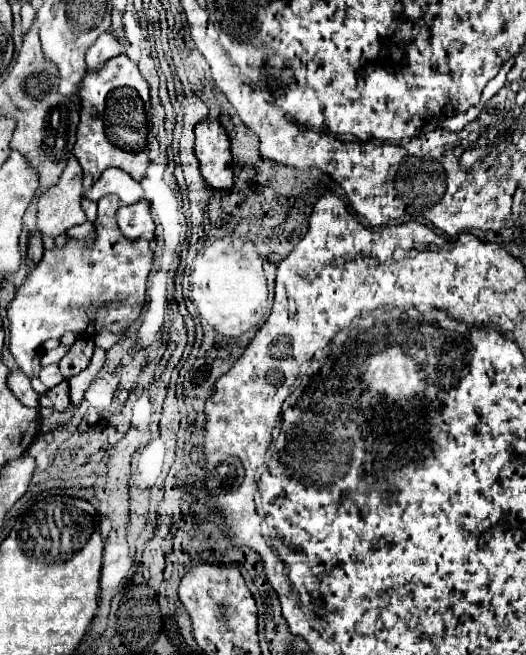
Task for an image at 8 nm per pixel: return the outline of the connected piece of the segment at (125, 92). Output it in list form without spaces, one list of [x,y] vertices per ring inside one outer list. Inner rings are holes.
[[[116,55],[114,59],[108,59],[98,71],[88,71],[86,77],[80,83],[80,123],[78,123],[78,141],[74,147],[74,155],[78,157],[84,173],[90,173],[94,179],[100,177],[100,173],[108,167],[118,167],[132,175],[132,179],[140,181],[146,173],[146,167],[150,163],[148,157],[148,121],[144,111],[144,101],[148,101],[148,83],[140,75],[136,63],[132,63],[126,55]]]

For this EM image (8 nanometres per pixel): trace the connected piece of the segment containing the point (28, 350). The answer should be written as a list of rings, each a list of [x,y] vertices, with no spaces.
[[[106,195],[106,197],[102,197],[102,199],[98,201],[98,217],[96,217],[96,221],[94,221],[94,233],[96,233],[94,241],[68,237],[64,247],[54,247],[52,251],[44,251],[44,255],[42,255],[42,259],[40,259],[40,263],[38,263],[38,265],[28,273],[28,277],[26,277],[24,285],[18,289],[18,293],[16,293],[14,301],[10,303],[10,307],[8,307],[8,319],[10,319],[10,353],[14,355],[14,359],[16,359],[18,367],[20,367],[28,377],[38,375],[38,371],[40,371],[40,359],[36,357],[36,349],[38,349],[44,341],[48,341],[50,337],[62,337],[62,335],[64,335],[64,333],[68,333],[68,331],[70,331],[70,333],[74,333],[76,337],[94,337],[94,335],[98,335],[100,331],[124,333],[124,331],[126,331],[126,329],[128,329],[128,327],[138,319],[138,315],[140,315],[140,311],[142,311],[146,301],[147,281],[150,271],[152,271],[154,253],[152,253],[150,241],[148,241],[146,237],[126,239],[126,237],[120,233],[120,229],[118,229],[118,225],[116,225],[116,219],[114,219],[114,215],[116,215],[118,207],[120,207],[120,203],[118,203],[118,197],[116,197],[116,195]]]

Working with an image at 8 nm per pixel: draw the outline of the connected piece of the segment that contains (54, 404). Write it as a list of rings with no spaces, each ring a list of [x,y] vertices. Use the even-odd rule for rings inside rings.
[[[62,381],[60,385],[48,389],[46,393],[40,395],[40,407],[48,407],[48,409],[56,409],[56,411],[64,411],[68,401],[70,401],[70,395],[68,395],[66,381]]]

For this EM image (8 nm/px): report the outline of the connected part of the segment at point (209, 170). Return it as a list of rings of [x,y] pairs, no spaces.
[[[204,119],[196,125],[194,153],[200,163],[200,173],[212,189],[232,187],[230,139],[218,121]]]

